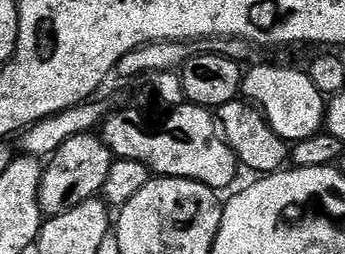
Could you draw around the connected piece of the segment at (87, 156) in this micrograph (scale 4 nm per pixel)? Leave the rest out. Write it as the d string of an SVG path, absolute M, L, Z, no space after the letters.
M99 134L75 135L70 137L47 160L44 176L40 182L40 209L45 216L61 215L82 201L97 198L106 185L114 162L112 150Z

